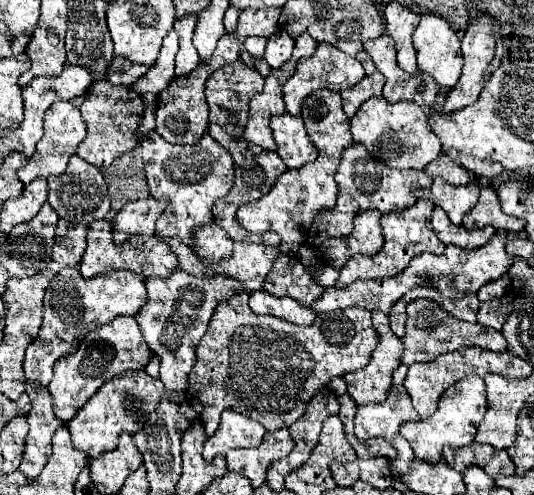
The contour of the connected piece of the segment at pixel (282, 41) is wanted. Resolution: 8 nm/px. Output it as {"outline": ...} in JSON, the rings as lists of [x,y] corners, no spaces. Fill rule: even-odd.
{"outline":[[[278,31],[274,33],[274,37],[268,39],[264,59],[268,61],[270,67],[282,67],[282,63],[290,59],[292,47],[294,47],[294,39],[286,31]]]}

